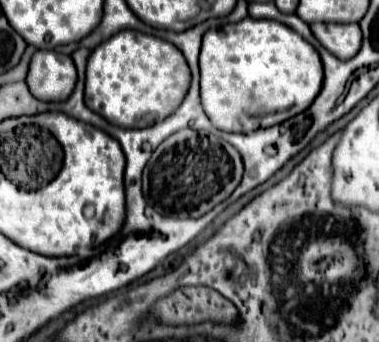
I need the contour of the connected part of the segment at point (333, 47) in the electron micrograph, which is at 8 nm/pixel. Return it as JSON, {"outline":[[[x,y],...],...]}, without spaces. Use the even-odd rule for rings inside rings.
{"outline":[[[311,23],[313,35],[337,59],[351,59],[361,47],[361,29],[357,23]]]}

